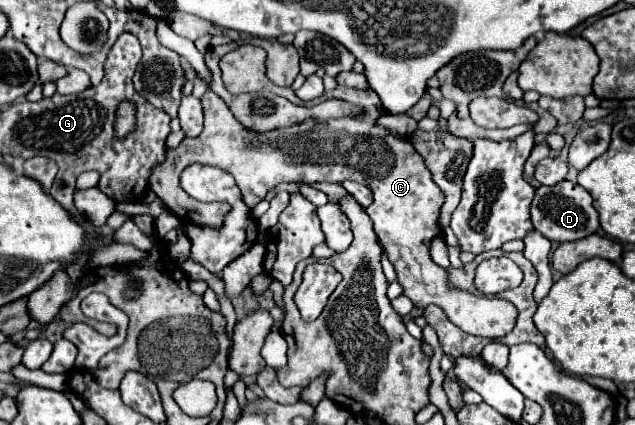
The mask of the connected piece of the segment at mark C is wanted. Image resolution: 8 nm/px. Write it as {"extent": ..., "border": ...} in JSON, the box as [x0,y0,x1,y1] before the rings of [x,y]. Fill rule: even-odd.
{"extent":[149,86,517,340],"border":[[[337,86],[335,90],[325,92],[321,98],[317,98],[315,104],[321,104],[321,102],[331,100],[331,98],[345,100],[345,102],[351,102],[351,104],[363,108],[365,116],[357,114],[357,116],[343,116],[343,118],[329,118],[329,120],[307,118],[305,122],[299,122],[299,124],[293,124],[293,126],[287,126],[287,128],[269,130],[269,132],[255,132],[255,130],[245,128],[243,124],[237,124],[237,120],[233,118],[233,114],[225,106],[225,102],[215,92],[207,90],[201,98],[201,104],[203,104],[203,110],[205,110],[203,132],[195,138],[185,138],[175,150],[167,150],[165,160],[155,164],[153,170],[151,170],[149,190],[153,190],[161,198],[161,202],[185,224],[189,224],[189,222],[199,224],[201,222],[201,224],[209,224],[209,226],[221,226],[221,220],[229,212],[229,206],[205,204],[205,202],[197,202],[193,198],[187,198],[183,188],[179,186],[179,174],[185,166],[189,166],[193,162],[201,162],[201,164],[209,164],[209,166],[217,166],[221,170],[227,170],[235,178],[237,186],[241,188],[241,198],[249,208],[255,208],[271,188],[275,188],[277,184],[283,184],[283,182],[297,182],[297,184],[333,182],[335,184],[335,182],[339,182],[339,178],[353,178],[353,180],[365,184],[373,192],[373,204],[369,208],[365,208],[365,212],[373,220],[375,234],[379,236],[379,242],[383,244],[383,248],[389,254],[391,264],[395,266],[397,282],[403,286],[403,294],[417,308],[427,308],[429,304],[437,304],[447,314],[447,318],[467,334],[485,336],[485,338],[491,338],[491,340],[499,340],[499,338],[507,336],[513,330],[513,324],[517,320],[517,310],[513,308],[513,304],[509,304],[507,300],[477,296],[477,294],[471,294],[467,290],[455,288],[449,282],[449,270],[437,266],[431,260],[429,246],[425,244],[425,240],[430,239],[431,230],[432,239],[441,236],[443,233],[441,226],[439,226],[439,208],[443,204],[443,192],[431,180],[431,172],[425,168],[423,158],[417,154],[417,150],[413,148],[413,144],[409,140],[397,140],[385,128],[375,126],[377,116],[383,114],[379,96],[373,90],[357,90],[357,88],[349,88],[349,86]]]}

